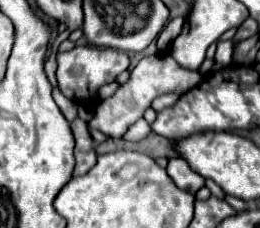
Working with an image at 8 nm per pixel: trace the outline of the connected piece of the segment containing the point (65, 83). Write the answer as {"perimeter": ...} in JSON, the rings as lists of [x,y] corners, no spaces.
{"perimeter":[[[83,45],[83,47],[75,47],[67,53],[59,53],[57,63],[59,63],[57,83],[59,83],[59,89],[65,93],[65,97],[69,97],[73,101],[77,99],[77,101],[83,101],[83,103],[87,103],[87,99],[91,99],[93,103],[97,103],[99,87],[105,85],[105,83],[113,83],[119,73],[127,71],[129,65],[131,65],[131,59],[125,51]]]}

